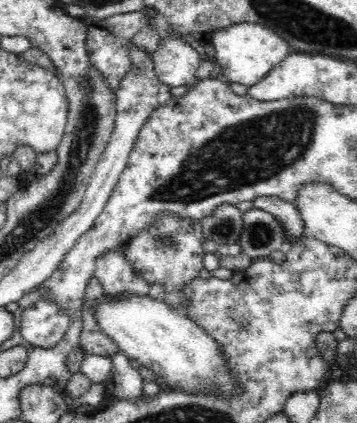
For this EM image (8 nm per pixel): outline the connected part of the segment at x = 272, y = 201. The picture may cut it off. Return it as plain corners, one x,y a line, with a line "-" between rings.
276,196
257,197
253,202
254,207
272,214
285,227
287,237
283,250
289,249
302,235
302,230
305,227
298,208
294,204
288,203

